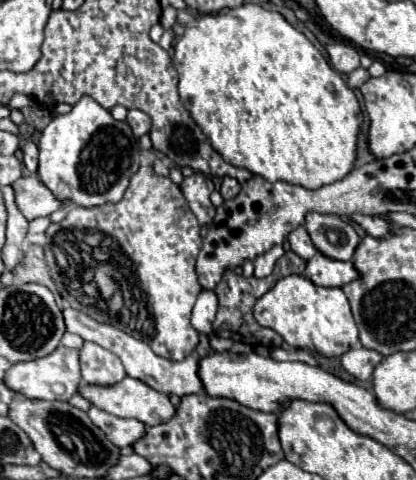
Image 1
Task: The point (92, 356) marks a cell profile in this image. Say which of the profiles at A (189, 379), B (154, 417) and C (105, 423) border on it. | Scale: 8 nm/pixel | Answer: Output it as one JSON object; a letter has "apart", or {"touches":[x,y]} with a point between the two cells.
{"A":{"touches":[111,352]},"B":{"touches":[104,384]},"C":"apart"}

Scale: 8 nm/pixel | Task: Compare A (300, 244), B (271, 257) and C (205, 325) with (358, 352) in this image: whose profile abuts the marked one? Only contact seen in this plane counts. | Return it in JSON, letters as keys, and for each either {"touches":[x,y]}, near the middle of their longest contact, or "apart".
{"A":"apart","B":"apart","C":"apart"}

